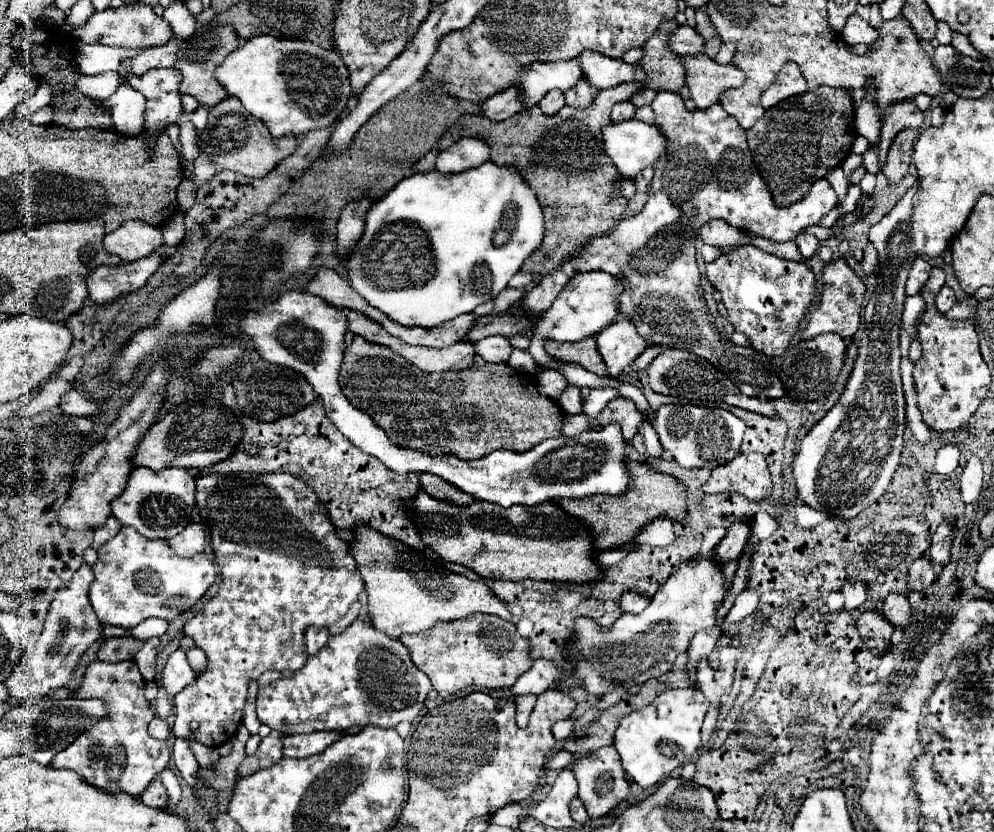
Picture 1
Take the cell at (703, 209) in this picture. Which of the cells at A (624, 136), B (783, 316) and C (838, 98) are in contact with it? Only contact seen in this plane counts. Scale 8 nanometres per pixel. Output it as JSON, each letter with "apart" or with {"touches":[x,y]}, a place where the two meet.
{"A":{"touches":[666,145]},"B":{"touches":[761,352]},"C":{"touches":[766,184]}}

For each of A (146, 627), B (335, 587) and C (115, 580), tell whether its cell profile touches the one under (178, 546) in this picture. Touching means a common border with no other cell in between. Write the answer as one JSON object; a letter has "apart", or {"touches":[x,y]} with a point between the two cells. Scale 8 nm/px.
{"A":"apart","B":{"touches":[206,534]},"C":{"touches":[177,554]}}

